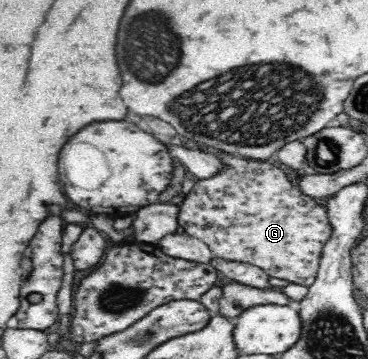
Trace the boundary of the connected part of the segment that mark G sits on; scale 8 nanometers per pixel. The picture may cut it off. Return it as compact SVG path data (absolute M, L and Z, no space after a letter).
M225 152L219 153L218 157L225 162L226 168L213 177L208 177L203 181L196 181L195 185L191 187L191 191L183 195L183 201L178 205L178 226L183 227L185 234L204 241L213 252L214 257L227 261L248 263L261 268L261 270L265 271L269 277L283 279L287 283L297 283L297 285L305 285L305 287L309 287L317 277L323 247L325 247L325 244L329 241L333 232L333 226L331 226L331 222L329 222L327 208L323 205L317 204L315 198L309 197L299 191L297 186L293 186L291 182L289 182L285 173L283 173L280 168L271 165L271 163L247 160L245 158L241 159L240 157Z

